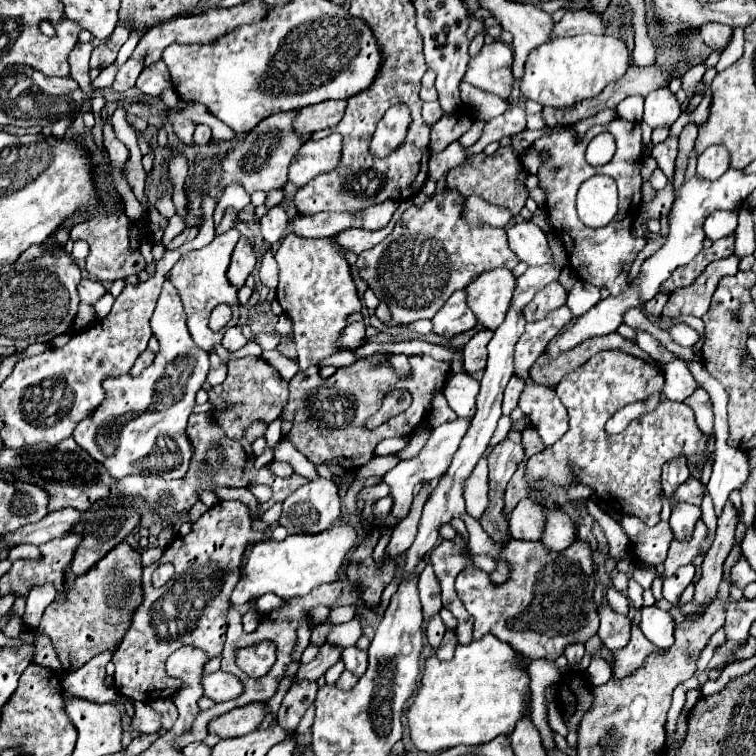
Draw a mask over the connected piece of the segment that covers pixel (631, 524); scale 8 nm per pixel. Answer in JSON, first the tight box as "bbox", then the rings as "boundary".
{"bbox":[621,516,674,566],"boundary":[[[623,516],[621,526],[631,540],[633,556],[637,558],[637,562],[647,566],[657,566],[659,562],[665,560],[669,544],[674,539],[667,522],[666,524],[660,522],[649,528],[637,516]]]}

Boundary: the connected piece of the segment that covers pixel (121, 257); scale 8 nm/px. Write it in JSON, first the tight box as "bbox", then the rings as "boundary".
{"bbox":[71,212,145,280],"boundary":[[[105,212],[101,216],[95,216],[87,222],[75,224],[71,228],[71,240],[85,240],[89,244],[89,256],[87,256],[87,272],[95,280],[119,280],[127,278],[131,274],[137,274],[145,268],[145,258],[139,252],[129,250],[129,226],[131,220],[123,212]]]}

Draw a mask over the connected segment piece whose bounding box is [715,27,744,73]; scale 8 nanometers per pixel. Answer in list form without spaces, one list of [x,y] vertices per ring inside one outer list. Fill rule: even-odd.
[[[737,27],[733,29],[732,41],[723,51],[716,64],[717,73],[722,72],[725,68],[736,62],[743,54],[744,49],[744,29]]]

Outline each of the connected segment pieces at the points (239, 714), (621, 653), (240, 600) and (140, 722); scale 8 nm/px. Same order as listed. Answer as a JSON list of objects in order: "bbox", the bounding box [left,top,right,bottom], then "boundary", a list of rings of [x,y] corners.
[{"bbox":[209,702,269,738],"boundary":[[[255,702],[255,704],[249,704],[249,706],[241,706],[241,708],[235,708],[235,710],[223,714],[223,716],[211,720],[209,722],[209,732],[219,734],[221,738],[245,736],[245,734],[257,730],[267,714],[269,714],[269,710],[267,710],[265,702]]]},{"bbox":[613,624,665,678],"boundary":[[[633,624],[631,626],[631,640],[625,648],[613,650],[613,678],[627,678],[633,670],[639,670],[645,664],[649,654],[663,654],[665,650],[655,648],[653,642],[641,638],[641,630]]]},{"bbox":[231,524,359,606],"boundary":[[[341,524],[321,534],[295,534],[287,536],[283,542],[277,540],[257,542],[249,554],[249,562],[245,566],[245,578],[239,580],[239,584],[231,594],[231,604],[239,606],[267,592],[273,592],[279,598],[305,596],[321,584],[335,582],[339,570],[343,568],[347,552],[357,544],[357,540],[359,540],[357,530],[349,524]]]},{"bbox":[133,702,161,734],"boundary":[[[135,702],[133,728],[141,734],[155,734],[161,730],[161,714],[145,702]]]}]

